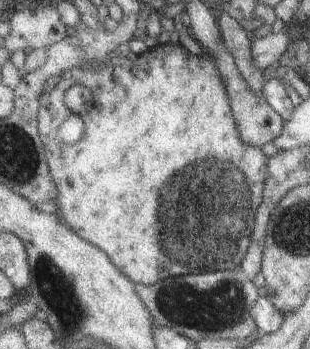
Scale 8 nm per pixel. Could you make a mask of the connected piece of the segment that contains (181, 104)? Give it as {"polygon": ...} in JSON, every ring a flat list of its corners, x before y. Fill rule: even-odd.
{"polygon":[[170,42,162,44,162,46,150,44,150,48,144,54,136,56,134,62,118,56,118,58,106,58,106,62,102,62,96,70,84,70,84,68,78,68,78,66,66,70,50,90,42,90,38,102,40,102,38,134,40,134,42,146,44,146,46,162,48,162,48,168,50,168,50,178,52,178,56,190,58,190,58,194,54,198,58,202,58,214,56,216,70,230,74,230,82,240,98,246,98,250,102,250,108,256,108,260,116,266,116,270,120,270,126,278,130,278,134,284,154,286,156,282,162,282,166,278,176,278,176,276,184,276,184,274,190,274,190,272,202,272,202,266,204,266,204,270,220,270,220,258,222,258,222,270,234,268,238,262,242,262,246,248,248,248,248,234,250,234,250,228,254,224,254,212,262,202,262,188,264,188,264,178,266,178,266,172,268,172,268,168,266,168,268,156,262,154,262,148,250,146,240,138,238,128,236,128,236,120,232,116,230,98,226,94,226,84,224,84,218,68,216,68,216,60,210,54,202,52,200,56,194,56,184,46,172,46],[72,86,84,86,90,92,92,108,86,114,80,116,84,120,84,132,82,132,80,140,76,140,74,144,64,144,64,142,58,140,58,132,56,132,56,128,60,126,58,122,64,118,64,116,58,116,58,110,60,110,62,96],[128,102,134,108,132,124,116,124,122,116,126,118],[216,244,222,244,222,248,220,248,222,254,218,258,216,258,216,254,218,254]]}

